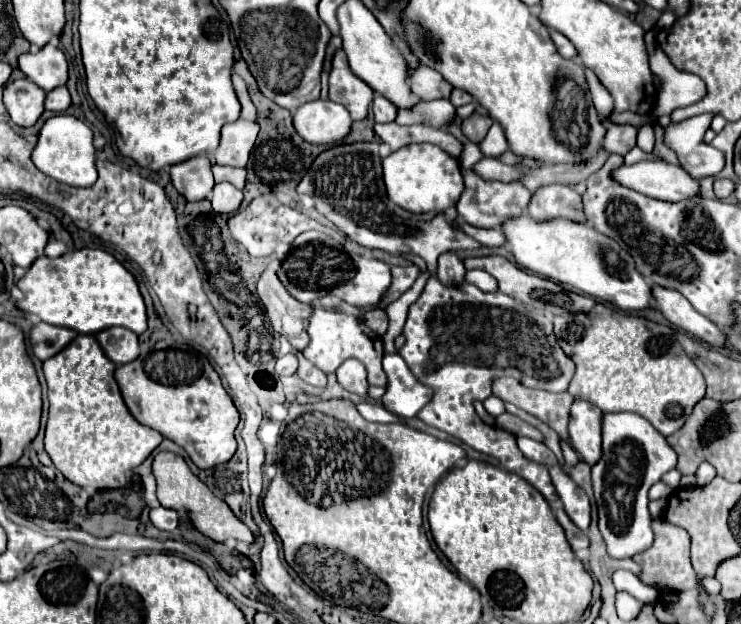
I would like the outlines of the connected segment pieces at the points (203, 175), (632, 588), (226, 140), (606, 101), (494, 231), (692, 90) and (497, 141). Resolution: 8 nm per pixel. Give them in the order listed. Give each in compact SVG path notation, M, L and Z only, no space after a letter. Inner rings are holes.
M195 156L191 160L175 164L171 166L169 174L177 192L185 196L189 202L203 200L215 186L207 156Z
M616 571L612 581L617 592L626 591L643 603L652 602L658 598L658 591L653 587L645 586L630 571Z
M241 118L237 122L225 124L221 130L221 144L215 152L217 164L245 168L257 140L257 132L259 126L255 122L247 122Z
M583 66L583 70L585 70L585 78L587 78L587 84L589 84L589 92L591 92L592 101L595 108L597 108L597 112L599 112L599 116L611 114L613 100L611 100L609 92L601 86L601 82L599 82L593 71L585 68L585 66Z
M455 220L465 234L469 234L471 238L475 238L477 242L481 242L483 246L493 246L493 248L499 248L499 246L505 246L505 234L501 234L501 228L491 228L491 230L485 230L485 228L475 228L463 220Z
M649 30L645 34L645 44L647 44L647 52L649 52L651 74L659 80L655 114L669 116L673 110L701 100L705 96L705 82L701 78L697 78L695 74L673 68L673 64L665 56L665 52L657 46L653 32L655 30Z
M493 122L491 130L487 132L487 136L479 142L479 150L483 152L483 156L495 156L499 158L505 150L507 150L507 140L505 140L505 134L503 134L503 128Z

